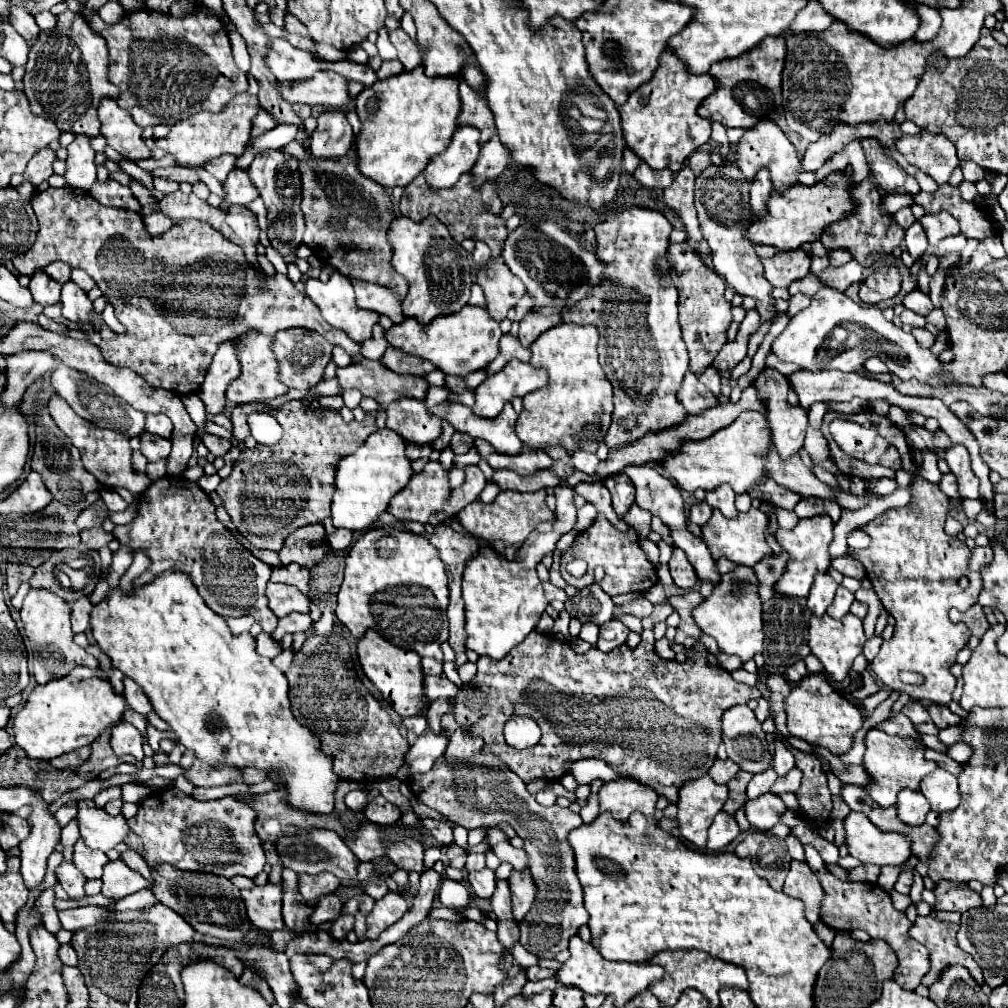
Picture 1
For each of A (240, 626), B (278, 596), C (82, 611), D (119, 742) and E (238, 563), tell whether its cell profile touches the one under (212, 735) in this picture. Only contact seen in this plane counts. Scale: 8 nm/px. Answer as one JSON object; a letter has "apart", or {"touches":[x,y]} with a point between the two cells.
{"A":{"touches":[231,631]},"B":"apart","C":{"touches":[89,617]},"D":"apart","E":{"touches":[191,584]}}

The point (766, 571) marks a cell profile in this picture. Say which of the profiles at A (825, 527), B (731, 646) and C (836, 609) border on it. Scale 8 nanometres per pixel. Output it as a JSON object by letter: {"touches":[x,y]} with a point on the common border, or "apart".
{"A":{"touches":[782,572]},"B":{"touches":[757,584]},"C":"apart"}

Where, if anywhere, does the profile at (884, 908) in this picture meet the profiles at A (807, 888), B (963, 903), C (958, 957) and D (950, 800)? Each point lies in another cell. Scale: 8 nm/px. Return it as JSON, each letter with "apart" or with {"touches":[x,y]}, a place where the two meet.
{"A":{"touches":[820,886]},"B":"apart","C":{"touches":[924,947]},"D":"apart"}

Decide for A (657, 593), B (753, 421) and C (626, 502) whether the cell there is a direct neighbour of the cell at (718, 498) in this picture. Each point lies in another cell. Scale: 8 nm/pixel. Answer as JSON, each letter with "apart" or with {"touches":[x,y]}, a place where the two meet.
{"A":"apart","B":{"touches":[724,483]},"C":"apart"}

